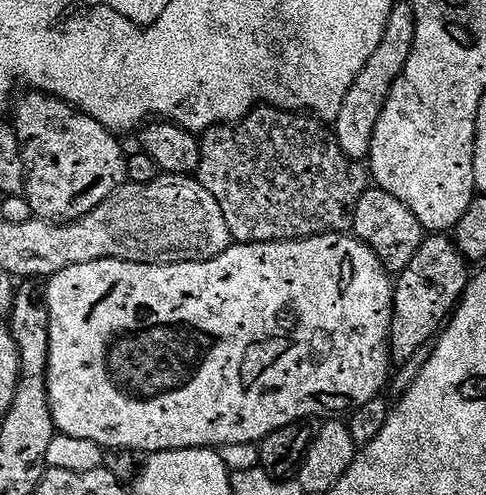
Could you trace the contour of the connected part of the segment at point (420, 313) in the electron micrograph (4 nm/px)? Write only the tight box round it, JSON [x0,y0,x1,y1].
[392,233,470,365]

